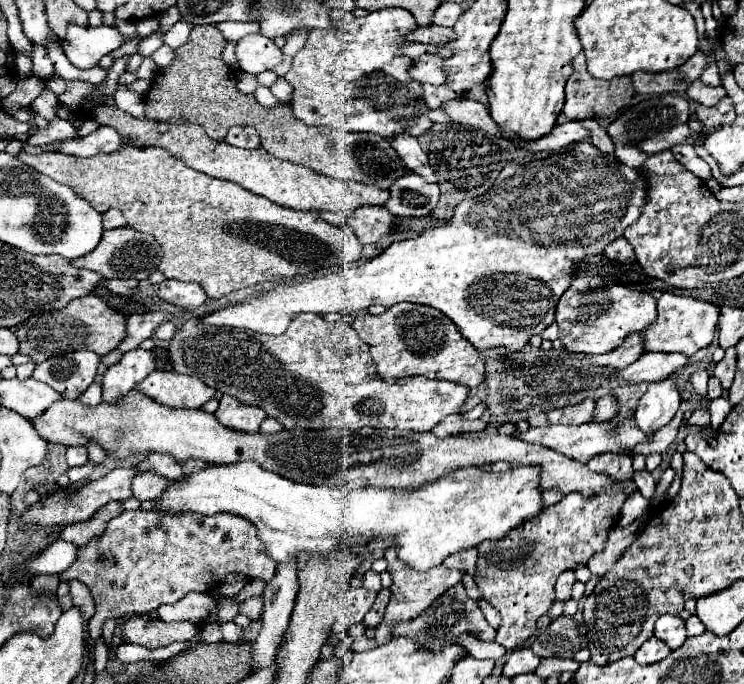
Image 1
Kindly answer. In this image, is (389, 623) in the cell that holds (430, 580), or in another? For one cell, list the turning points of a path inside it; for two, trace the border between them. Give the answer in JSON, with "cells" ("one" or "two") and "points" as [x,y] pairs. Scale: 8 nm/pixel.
{"cells":"one","points":[[421,595],[415,605]]}

